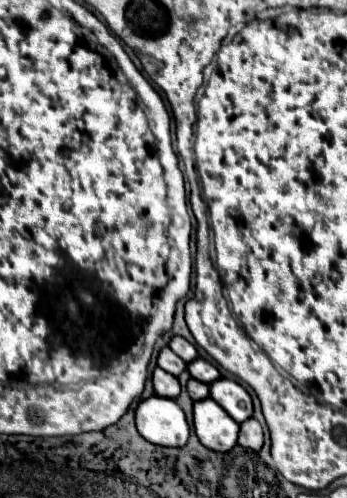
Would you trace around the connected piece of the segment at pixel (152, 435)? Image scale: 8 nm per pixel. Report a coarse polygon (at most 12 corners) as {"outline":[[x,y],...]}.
{"outline":[[156,394],[138,404],[144,440],[184,446],[190,432],[182,408]]}

